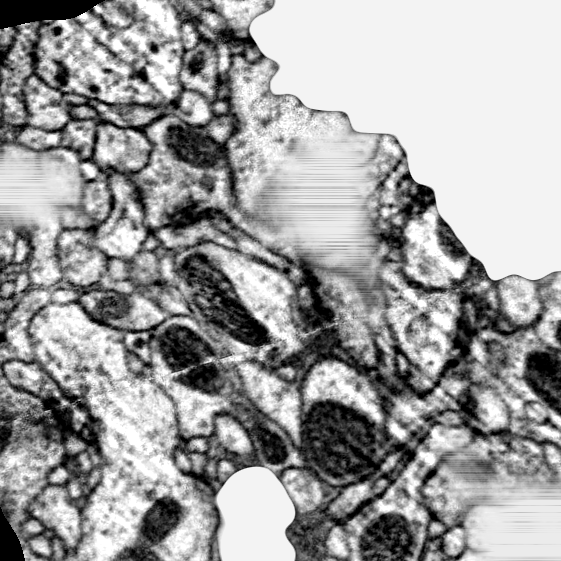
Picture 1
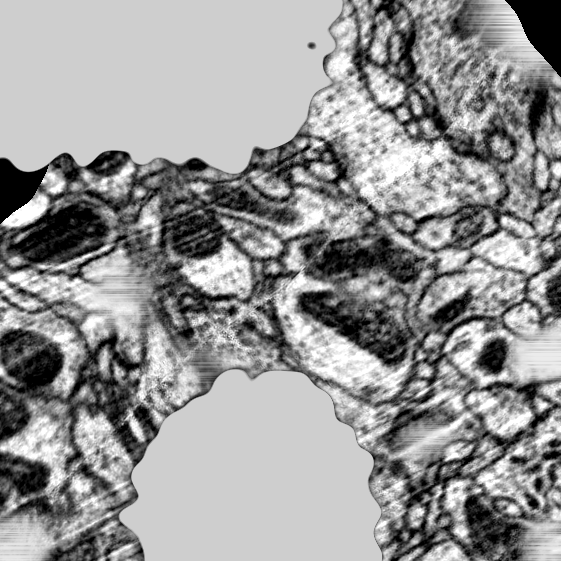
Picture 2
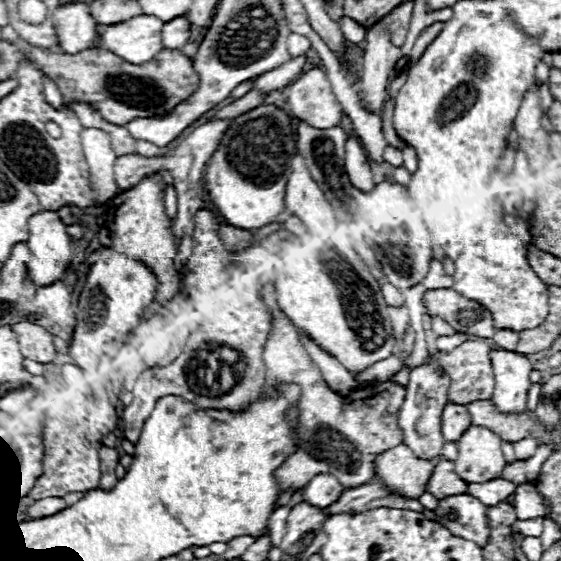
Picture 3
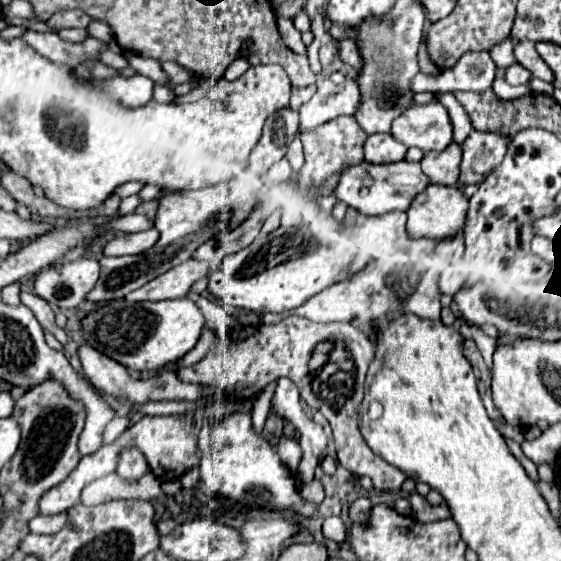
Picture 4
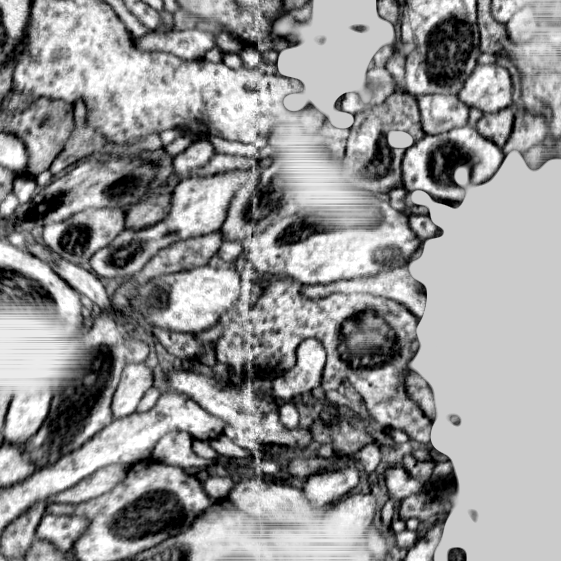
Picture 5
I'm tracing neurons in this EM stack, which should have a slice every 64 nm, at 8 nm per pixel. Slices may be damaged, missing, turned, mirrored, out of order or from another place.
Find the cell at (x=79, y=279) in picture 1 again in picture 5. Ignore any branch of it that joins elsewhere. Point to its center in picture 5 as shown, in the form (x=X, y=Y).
(x=380, y=136)

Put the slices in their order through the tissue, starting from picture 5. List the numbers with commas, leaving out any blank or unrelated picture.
5, 2, 4, 3, 1

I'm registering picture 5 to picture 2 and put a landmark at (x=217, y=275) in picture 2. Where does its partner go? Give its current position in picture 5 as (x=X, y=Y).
(x=199, y=305)

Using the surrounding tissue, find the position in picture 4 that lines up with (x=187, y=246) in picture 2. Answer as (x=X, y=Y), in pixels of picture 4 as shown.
(x=134, y=340)

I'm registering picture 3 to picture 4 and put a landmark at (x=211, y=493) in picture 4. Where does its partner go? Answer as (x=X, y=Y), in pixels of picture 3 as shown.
(x=94, y=259)

